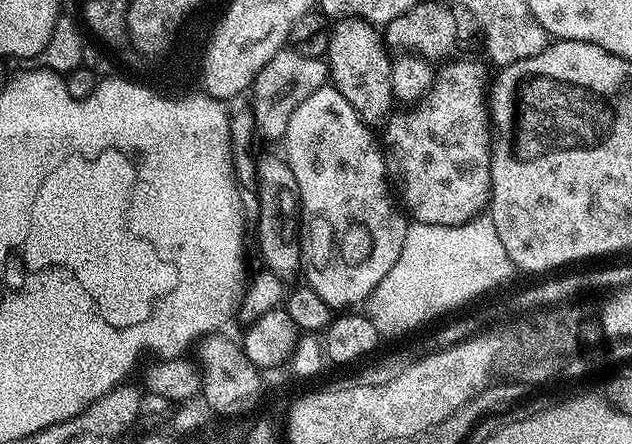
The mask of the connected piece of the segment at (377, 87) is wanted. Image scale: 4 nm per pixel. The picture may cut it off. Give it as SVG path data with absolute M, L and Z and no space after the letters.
M361 18L337 19L331 25L331 30L332 37L326 57L331 87L337 88L342 98L346 98L350 106L354 106L365 124L376 126L376 123L380 119L381 123L394 108L390 82L393 57L388 56L385 37L377 25L369 24Z

